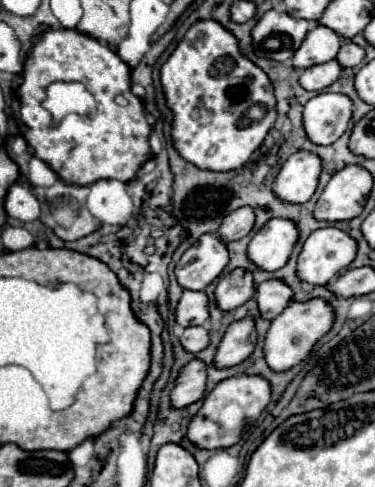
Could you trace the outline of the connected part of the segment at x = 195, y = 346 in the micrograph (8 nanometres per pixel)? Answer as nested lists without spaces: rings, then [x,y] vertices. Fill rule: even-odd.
[[[187,327],[179,341],[187,353],[195,355],[209,345],[209,331],[205,327]]]

